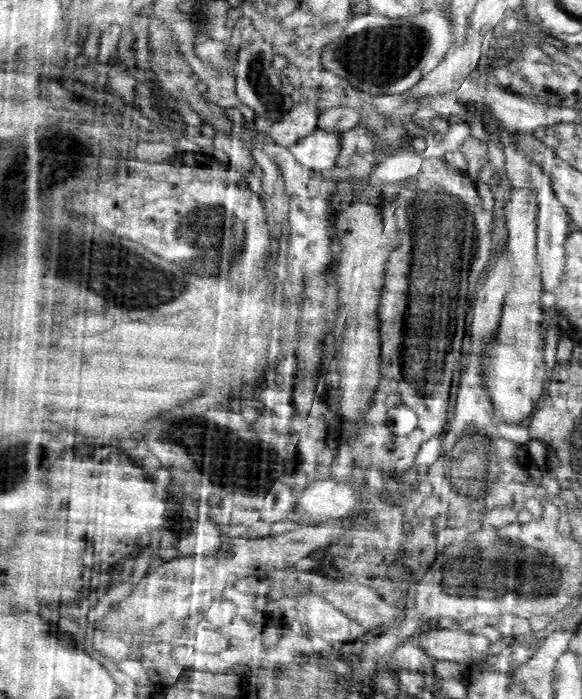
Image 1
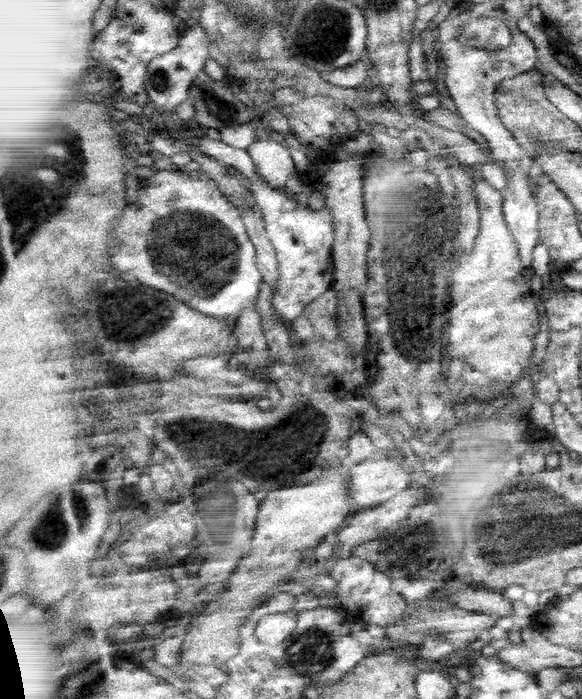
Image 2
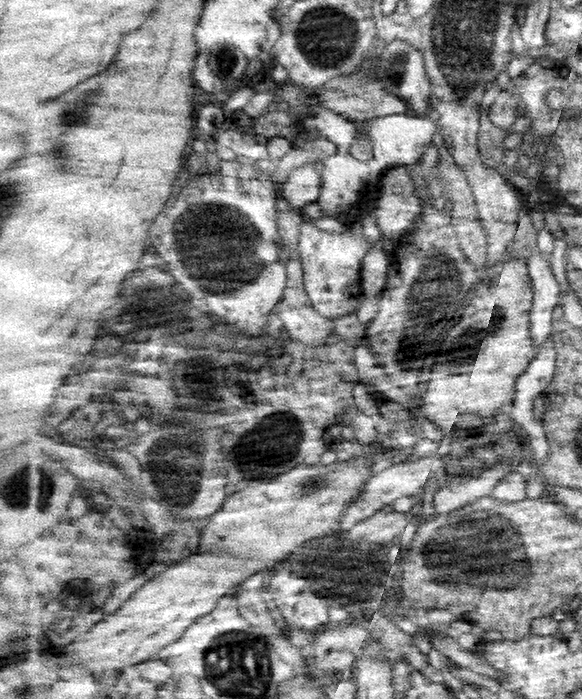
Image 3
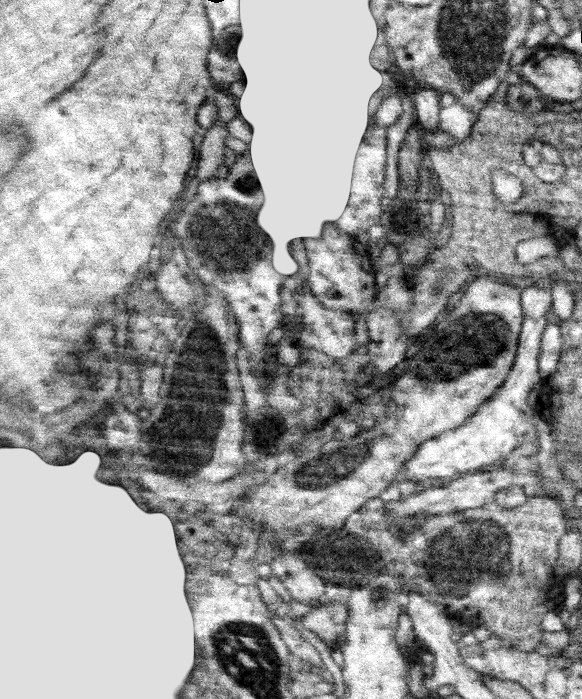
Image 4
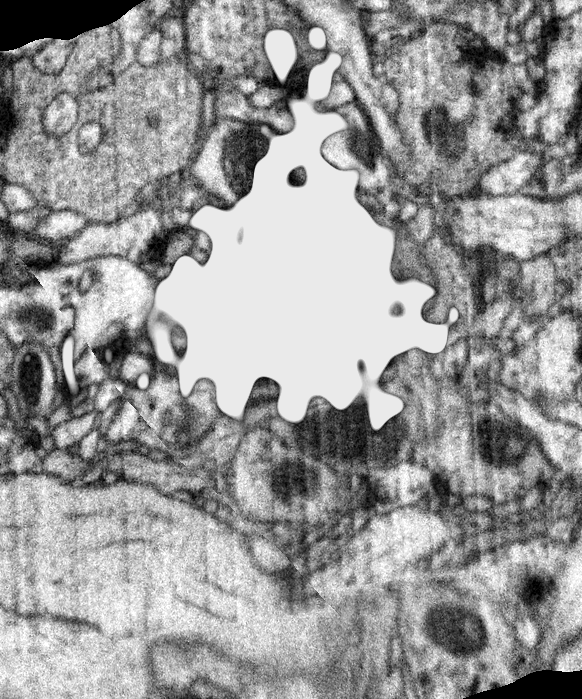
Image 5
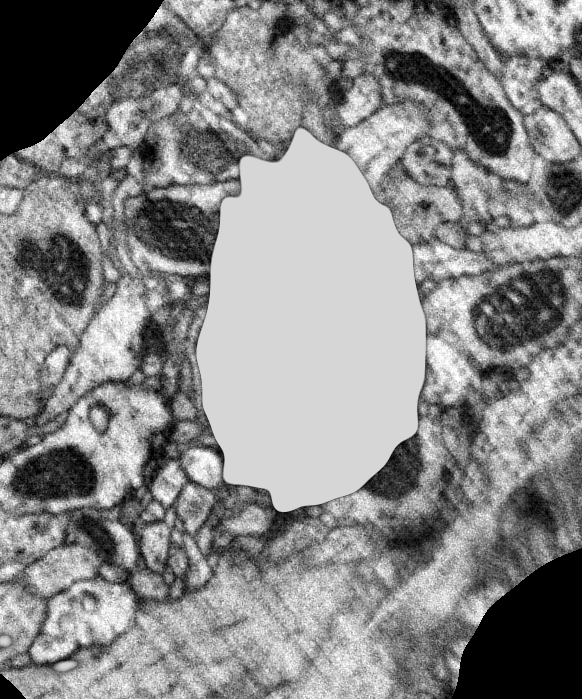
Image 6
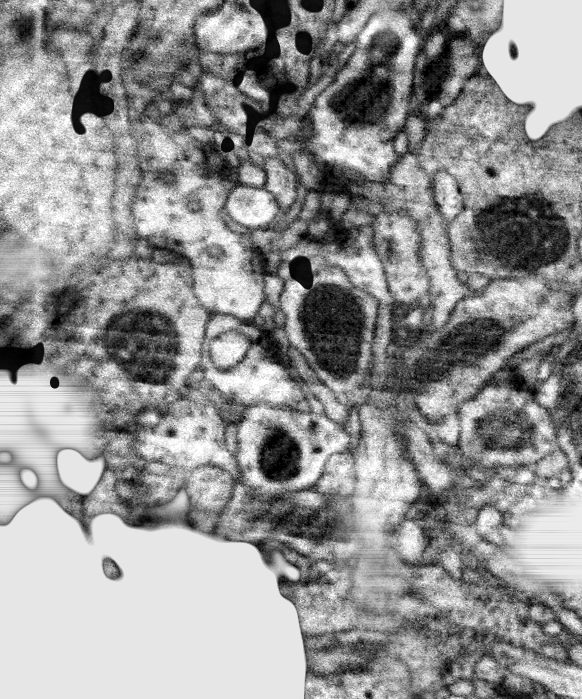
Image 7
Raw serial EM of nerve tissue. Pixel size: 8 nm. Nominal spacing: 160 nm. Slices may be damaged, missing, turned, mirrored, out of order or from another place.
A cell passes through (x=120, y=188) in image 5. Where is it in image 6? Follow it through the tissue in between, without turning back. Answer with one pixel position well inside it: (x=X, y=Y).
(x=31, y=287)

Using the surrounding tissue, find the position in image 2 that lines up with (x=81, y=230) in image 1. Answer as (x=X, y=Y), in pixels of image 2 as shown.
(x=62, y=272)

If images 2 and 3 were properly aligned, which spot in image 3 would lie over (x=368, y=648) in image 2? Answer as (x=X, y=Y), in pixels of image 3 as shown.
(x=293, y=670)

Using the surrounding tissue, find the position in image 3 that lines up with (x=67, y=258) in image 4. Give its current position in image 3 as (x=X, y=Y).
(x=63, y=270)

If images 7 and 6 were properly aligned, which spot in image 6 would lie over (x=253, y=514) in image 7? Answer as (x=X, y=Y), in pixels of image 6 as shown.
(x=435, y=261)

